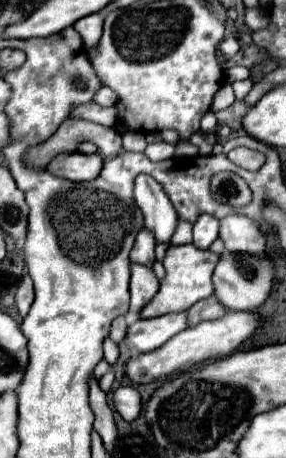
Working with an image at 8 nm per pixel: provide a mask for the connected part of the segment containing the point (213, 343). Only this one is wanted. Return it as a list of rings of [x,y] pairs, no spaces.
[[[228,311],[222,319],[214,321],[202,321],[196,327],[184,329],[178,335],[174,335],[170,341],[166,341],[156,351],[140,353],[136,357],[130,357],[126,363],[126,375],[132,383],[152,383],[162,377],[168,377],[172,373],[180,373],[196,363],[208,361],[208,359],[220,359],[228,357],[244,339],[248,339],[258,329],[258,317],[254,313],[234,313]]]

